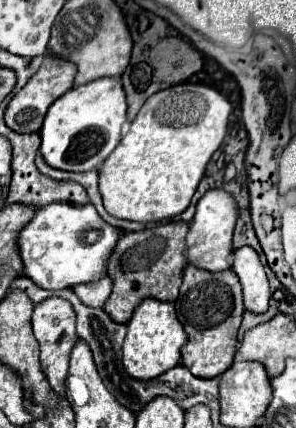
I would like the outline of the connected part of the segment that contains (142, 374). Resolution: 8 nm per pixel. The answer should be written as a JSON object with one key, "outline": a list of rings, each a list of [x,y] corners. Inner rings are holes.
{"outline":[[[148,297],[136,307],[132,319],[128,321],[128,333],[124,339],[124,367],[136,379],[154,379],[180,365],[184,345],[186,331],[176,317],[174,303]]]}

